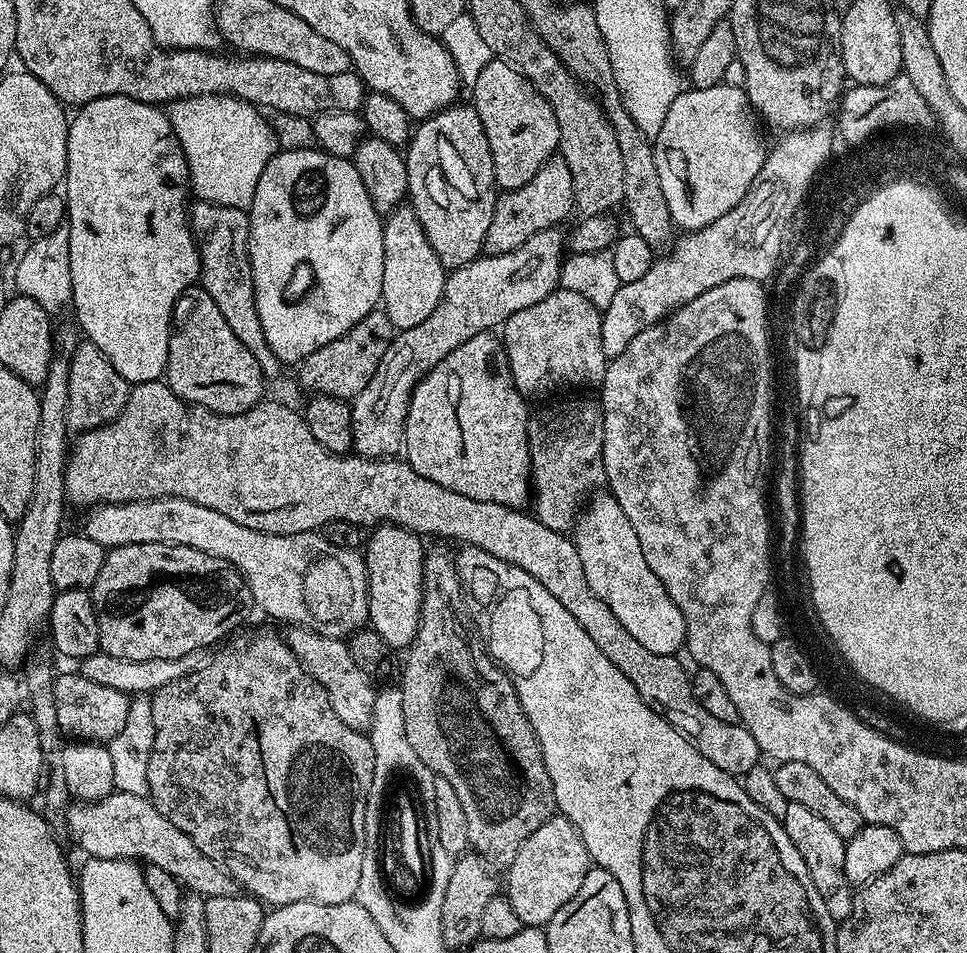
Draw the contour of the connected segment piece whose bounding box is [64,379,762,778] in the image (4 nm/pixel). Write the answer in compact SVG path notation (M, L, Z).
M163 379L135 385L129 391L128 401L119 418L75 437L68 453L64 494L69 505L87 506L129 504L135 500L177 496L198 502L198 506L210 506L210 510L226 514L226 518L239 522L241 526L250 526L250 530L266 534L314 532L323 529L332 520L345 520L361 526L393 524L421 538L436 536L432 538L461 540L461 545L486 550L486 554L494 554L494 558L510 566L518 566L518 570L526 570L530 578L542 582L542 586L546 586L546 590L550 590L550 594L554 594L554 598L558 598L558 602L574 614L578 626L590 634L598 650L602 650L602 654L606 654L606 658L610 658L610 662L614 662L614 666L618 666L618 670L634 682L634 690L642 694L646 706L653 708L658 715L666 718L666 722L689 737L697 750L710 758L714 766L718 766L718 770L743 778L751 768L761 763L762 753L758 742L754 742L754 734L750 734L750 730L746 730L741 723L722 722L707 710L702 710L702 706L698 706L698 698L694 698L689 669L684 669L676 656L650 654L650 650L641 646L626 631L626 626L614 618L614 610L610 610L610 606L606 606L606 602L590 590L586 570L582 570L582 558L578 558L575 539L558 530L550 530L550 526L542 526L535 515L528 513L527 516L527 511L507 508L493 500L478 502L474 498L466 498L466 494L446 490L446 486L438 486L438 482L422 478L418 470L410 467L407 459L369 458L359 454L339 456L327 452L318 438L310 434L310 426L297 409L295 412L271 398L261 400L242 414L223 416L187 404L181 396L174 394Z

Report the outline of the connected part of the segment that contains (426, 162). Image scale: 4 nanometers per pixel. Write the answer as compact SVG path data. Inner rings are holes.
M457 102L419 121L412 139L406 145L406 170L408 171L407 199L426 238L446 270L461 268L484 252L486 230L490 230L490 218L494 218L494 206L498 189L494 178L494 166L490 154L490 142L486 142L486 130L478 110L471 103Z

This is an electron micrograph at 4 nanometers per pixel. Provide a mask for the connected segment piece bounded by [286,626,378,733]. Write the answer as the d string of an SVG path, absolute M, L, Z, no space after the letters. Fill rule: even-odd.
M292 626L287 631L288 645L304 663L304 669L323 684L330 698L330 706L334 706L334 714L338 714L338 718L342 718L342 722L346 722L350 730L367 733L372 726L374 702L378 692L377 689L372 689L373 677L365 669L360 668L352 657L351 647L343 639L323 636L310 628Z

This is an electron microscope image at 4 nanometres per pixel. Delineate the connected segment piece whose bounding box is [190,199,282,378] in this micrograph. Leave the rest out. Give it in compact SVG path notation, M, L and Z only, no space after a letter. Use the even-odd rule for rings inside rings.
M197 199L195 203L190 208L190 223L196 249L200 252L199 287L214 298L214 306L218 306L230 330L234 330L238 342L254 354L265 377L272 378L282 371L282 365L274 350L270 350L270 342L266 342L262 321L258 318L258 306L254 302L254 282L248 257L248 212L243 208L222 206L219 202Z

